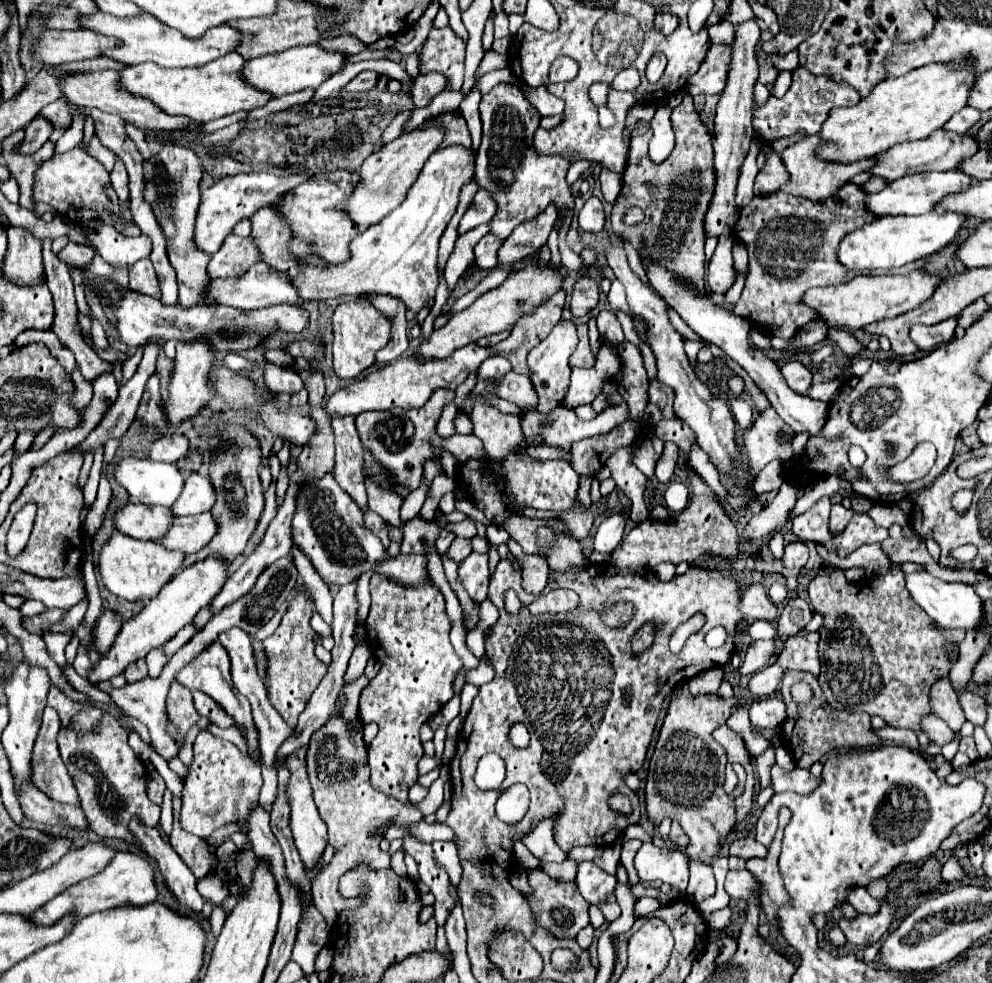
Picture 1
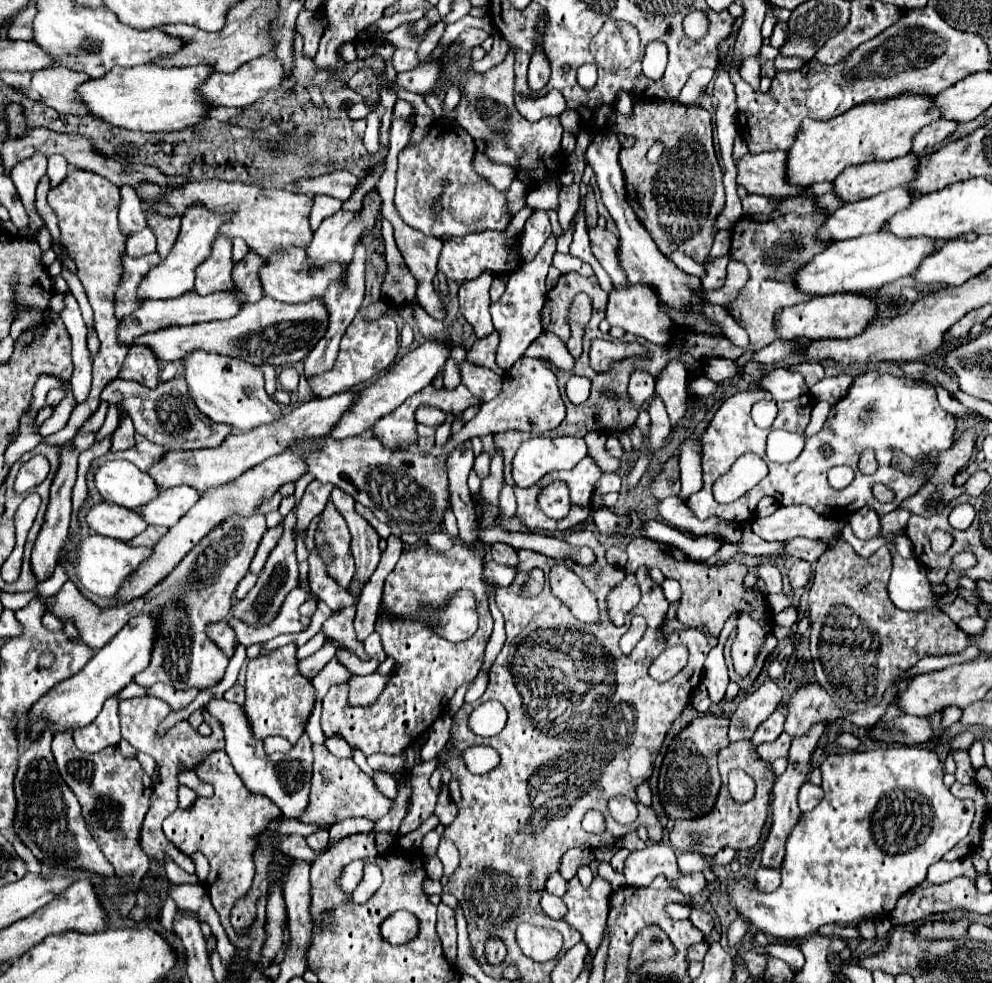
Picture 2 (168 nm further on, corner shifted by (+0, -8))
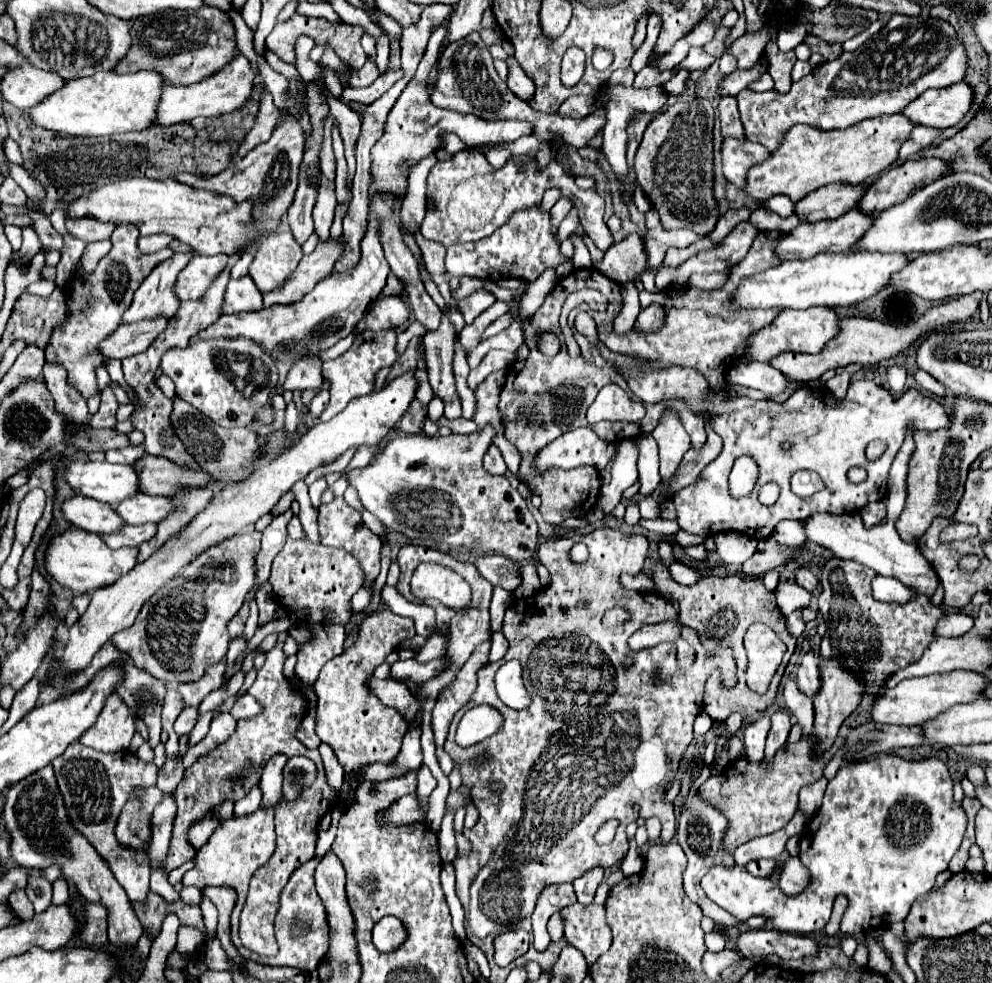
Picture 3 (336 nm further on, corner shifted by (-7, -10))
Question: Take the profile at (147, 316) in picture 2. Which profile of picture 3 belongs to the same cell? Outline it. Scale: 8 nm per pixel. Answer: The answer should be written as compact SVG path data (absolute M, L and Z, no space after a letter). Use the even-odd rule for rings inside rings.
M156 319L156 323L132 323L120 325L112 335L108 335L96 349L104 359L126 359L130 355L142 353L150 343L164 331L170 319Z

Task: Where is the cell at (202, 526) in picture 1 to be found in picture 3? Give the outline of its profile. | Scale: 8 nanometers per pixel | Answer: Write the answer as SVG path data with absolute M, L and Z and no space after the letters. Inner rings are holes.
M146 523L146 525L124 525L120 531L116 533L108 533L102 535L102 539L106 541L108 547L112 549L120 549L120 547L138 547L140 543L152 539L156 535L156 525Z

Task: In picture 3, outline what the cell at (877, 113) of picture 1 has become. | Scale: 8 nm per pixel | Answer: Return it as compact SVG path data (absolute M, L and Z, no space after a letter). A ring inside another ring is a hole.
M900 113L880 115L838 131L816 131L814 127L804 125L790 127L782 137L780 147L774 149L768 159L750 167L744 191L754 201L762 203L774 195L786 195L792 201L800 201L808 191L828 183L860 185L864 179L886 171L898 159L896 151L912 127L914 123L908 123Z

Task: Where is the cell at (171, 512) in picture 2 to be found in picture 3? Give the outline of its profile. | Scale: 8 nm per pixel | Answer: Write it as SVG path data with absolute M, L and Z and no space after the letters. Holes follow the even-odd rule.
M134 493L120 503L114 505L118 517L122 517L128 525L144 525L144 523L158 523L172 511L172 503L168 497L150 497L144 493Z

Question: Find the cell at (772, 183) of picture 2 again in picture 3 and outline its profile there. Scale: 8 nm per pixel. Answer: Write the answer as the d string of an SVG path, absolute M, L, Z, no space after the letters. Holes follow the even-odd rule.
M726 137L722 141L722 173L736 187L744 183L744 171L748 171L748 167L760 159L768 159L768 149L764 149L760 143L748 141L746 137Z

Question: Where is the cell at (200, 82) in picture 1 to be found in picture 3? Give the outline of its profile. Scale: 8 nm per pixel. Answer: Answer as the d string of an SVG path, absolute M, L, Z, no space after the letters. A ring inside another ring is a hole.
M102 71L84 79L68 79L60 89L40 101L36 107L28 109L28 117L36 127L74 137L110 137L116 133L144 131L152 127L162 87L164 81L154 71L126 75Z

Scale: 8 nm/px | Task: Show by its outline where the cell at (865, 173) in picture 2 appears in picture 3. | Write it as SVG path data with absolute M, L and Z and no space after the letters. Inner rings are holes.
M836 183L820 187L800 199L794 213L802 223L818 223L836 219L856 207L856 199L864 195L864 187L836 187Z

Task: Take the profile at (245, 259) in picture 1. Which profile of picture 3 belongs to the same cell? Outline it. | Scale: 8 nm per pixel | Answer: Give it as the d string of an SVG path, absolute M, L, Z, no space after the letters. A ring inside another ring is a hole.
M194 255L188 265L180 271L176 283L174 283L174 295L180 301L188 299L200 299L204 295L204 289L208 289L208 283L226 267L228 257L226 255L212 255L212 257L200 257Z

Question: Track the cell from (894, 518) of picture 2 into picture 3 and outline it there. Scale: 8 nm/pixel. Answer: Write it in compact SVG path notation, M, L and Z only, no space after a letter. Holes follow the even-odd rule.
M876 575L872 579L872 595L878 601L894 601L894 603L906 603L908 599L912 599L912 591L908 591L908 587L904 587L900 581L892 579L892 577L882 577Z

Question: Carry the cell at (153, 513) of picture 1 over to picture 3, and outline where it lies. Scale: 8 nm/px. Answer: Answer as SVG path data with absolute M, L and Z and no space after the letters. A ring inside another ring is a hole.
M80 493L62 501L60 511L72 525L90 533L112 533L124 525L108 503L88 499Z

